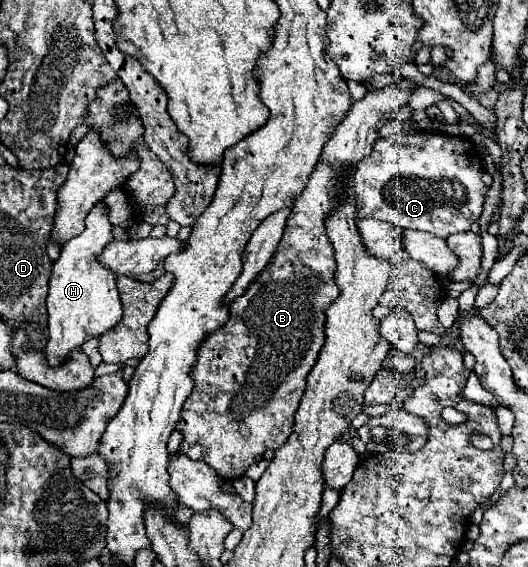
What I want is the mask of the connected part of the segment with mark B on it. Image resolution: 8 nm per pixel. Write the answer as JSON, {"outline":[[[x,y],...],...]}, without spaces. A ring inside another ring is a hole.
{"outline":[[[399,79],[395,85],[369,91],[363,99],[353,101],[345,123],[337,127],[333,139],[325,145],[321,161],[309,177],[305,191],[295,197],[293,213],[287,219],[285,233],[273,255],[275,261],[269,261],[247,291],[229,305],[229,321],[241,321],[241,325],[233,325],[239,327],[237,331],[241,333],[235,335],[237,331],[233,329],[221,329],[209,335],[199,347],[199,359],[193,369],[195,387],[183,405],[177,429],[183,433],[183,455],[189,455],[189,459],[195,461],[205,461],[223,479],[237,479],[245,475],[249,465],[261,461],[267,449],[279,449],[293,431],[295,411],[305,391],[305,377],[313,369],[325,343],[325,311],[341,293],[335,283],[335,251],[329,237],[325,237],[325,219],[341,205],[343,189],[355,175],[357,163],[371,153],[383,123],[393,111],[407,105],[407,97],[415,87],[417,85],[409,79]]]}

